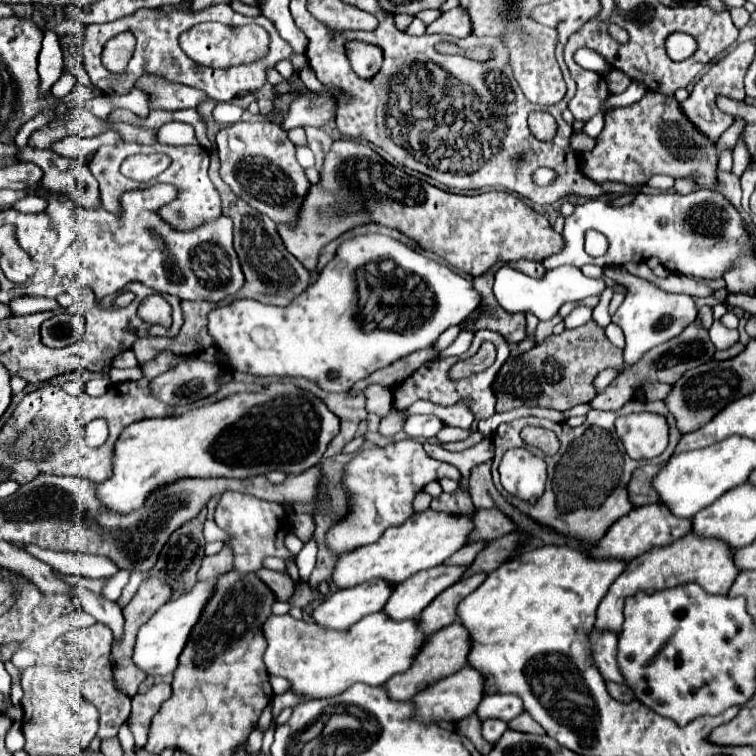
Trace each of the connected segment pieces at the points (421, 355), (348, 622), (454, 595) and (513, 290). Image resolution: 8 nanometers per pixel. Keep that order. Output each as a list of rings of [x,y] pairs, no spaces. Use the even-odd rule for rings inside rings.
[[[432,346],[430,348],[424,348],[424,350],[416,350],[416,352],[400,358],[400,360],[396,360],[394,364],[376,370],[368,378],[356,382],[350,392],[364,392],[364,388],[370,386],[370,384],[380,384],[380,386],[392,388],[394,384],[400,384],[404,378],[408,378],[414,370],[418,370],[424,362],[436,360],[436,358],[438,358],[438,350],[432,348]]]
[[[374,578],[374,582],[364,582],[362,586],[352,586],[350,590],[336,590],[314,610],[314,620],[326,628],[346,630],[366,614],[382,610],[392,592],[394,586],[382,582],[382,578]]]
[[[472,574],[460,582],[456,582],[454,586],[446,588],[440,596],[436,596],[432,600],[432,604],[420,614],[420,628],[426,630],[426,634],[438,632],[446,626],[450,626],[458,616],[456,616],[456,608],[458,604],[470,594],[474,592],[482,582],[486,580],[486,574]]]
[[[504,265],[495,274],[493,284],[493,293],[498,304],[506,310],[506,312],[524,312],[524,310],[532,310],[538,320],[550,320],[554,314],[558,314],[558,308],[566,302],[580,302],[586,296],[594,296],[594,294],[602,294],[602,290],[606,288],[604,280],[600,278],[586,278],[578,268],[574,266],[558,266],[554,270],[548,270],[542,278],[530,278],[509,265]]]

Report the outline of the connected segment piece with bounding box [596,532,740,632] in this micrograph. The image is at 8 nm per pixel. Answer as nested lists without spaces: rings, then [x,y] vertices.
[[[694,532],[670,542],[668,546],[658,546],[648,550],[646,554],[634,558],[628,562],[626,570],[616,578],[616,582],[610,586],[606,596],[602,598],[598,612],[596,612],[596,626],[600,630],[614,630],[620,632],[622,628],[622,608],[624,598],[632,596],[636,590],[662,590],[672,588],[682,582],[698,582],[706,592],[710,594],[728,594],[734,578],[738,576],[738,568],[734,564],[734,548],[726,546],[720,538],[702,538]]]

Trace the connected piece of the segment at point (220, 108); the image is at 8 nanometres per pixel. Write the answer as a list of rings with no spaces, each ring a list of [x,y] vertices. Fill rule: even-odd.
[[[219,102],[213,110],[216,121],[224,124],[233,124],[239,121],[244,110],[230,102]]]

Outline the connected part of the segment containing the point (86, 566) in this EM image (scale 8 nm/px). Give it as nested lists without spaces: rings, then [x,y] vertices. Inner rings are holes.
[[[26,544],[24,552],[38,558],[40,562],[48,564],[58,574],[74,574],[94,580],[106,580],[118,572],[112,560],[104,556],[84,556],[84,554],[66,554],[66,552],[52,552],[38,548],[34,544]]]

